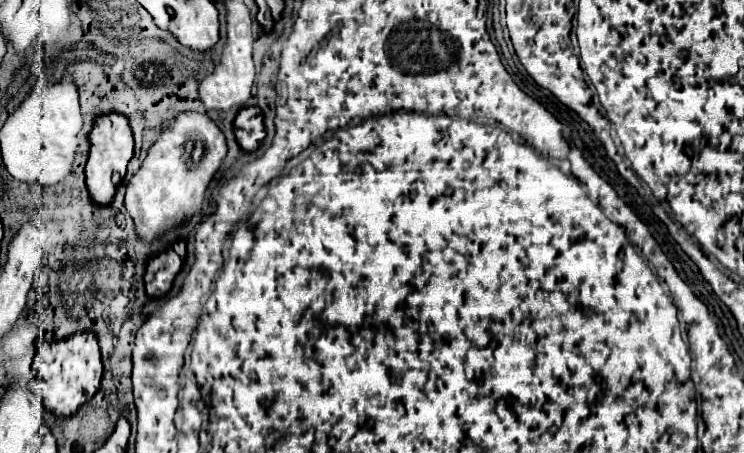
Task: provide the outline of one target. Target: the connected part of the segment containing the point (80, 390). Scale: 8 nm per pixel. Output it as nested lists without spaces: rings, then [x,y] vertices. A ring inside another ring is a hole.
[[[92,332],[88,334],[74,334],[72,338],[60,340],[50,346],[42,346],[32,362],[32,376],[40,382],[40,394],[44,398],[46,412],[68,418],[78,412],[78,408],[92,400],[92,396],[100,388],[102,380],[102,360],[100,360],[100,348],[96,342],[96,336]]]

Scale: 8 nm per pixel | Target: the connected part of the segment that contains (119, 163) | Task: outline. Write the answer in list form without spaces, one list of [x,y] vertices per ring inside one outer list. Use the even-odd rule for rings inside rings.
[[[106,114],[94,122],[94,128],[90,132],[90,158],[86,162],[86,186],[90,192],[90,200],[98,208],[106,208],[108,204],[112,204],[116,188],[122,184],[126,176],[126,166],[132,154],[134,154],[132,130],[124,116]]]

